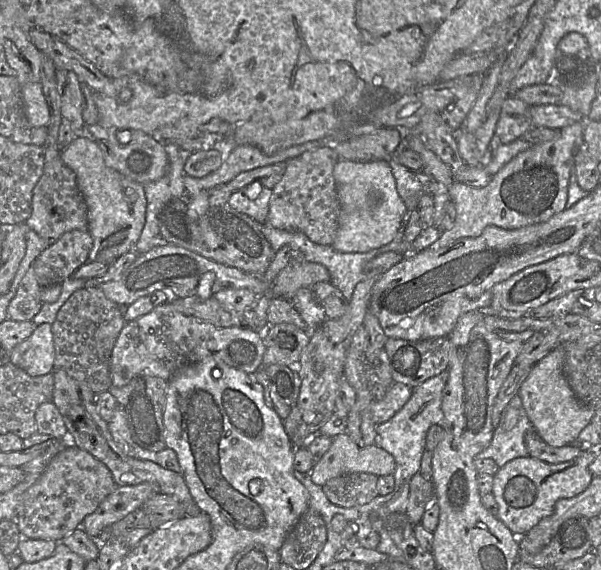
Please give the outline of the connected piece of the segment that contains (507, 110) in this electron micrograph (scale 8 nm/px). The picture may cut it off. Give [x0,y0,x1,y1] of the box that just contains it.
[495,96,534,144]

